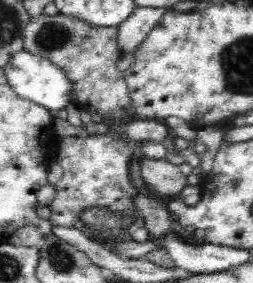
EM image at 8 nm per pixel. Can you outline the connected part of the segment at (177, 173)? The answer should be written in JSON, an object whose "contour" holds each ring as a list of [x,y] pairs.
{"contour":[[[141,157],[141,177],[151,188],[164,196],[179,194],[186,186],[186,176],[176,165],[167,160]]]}

